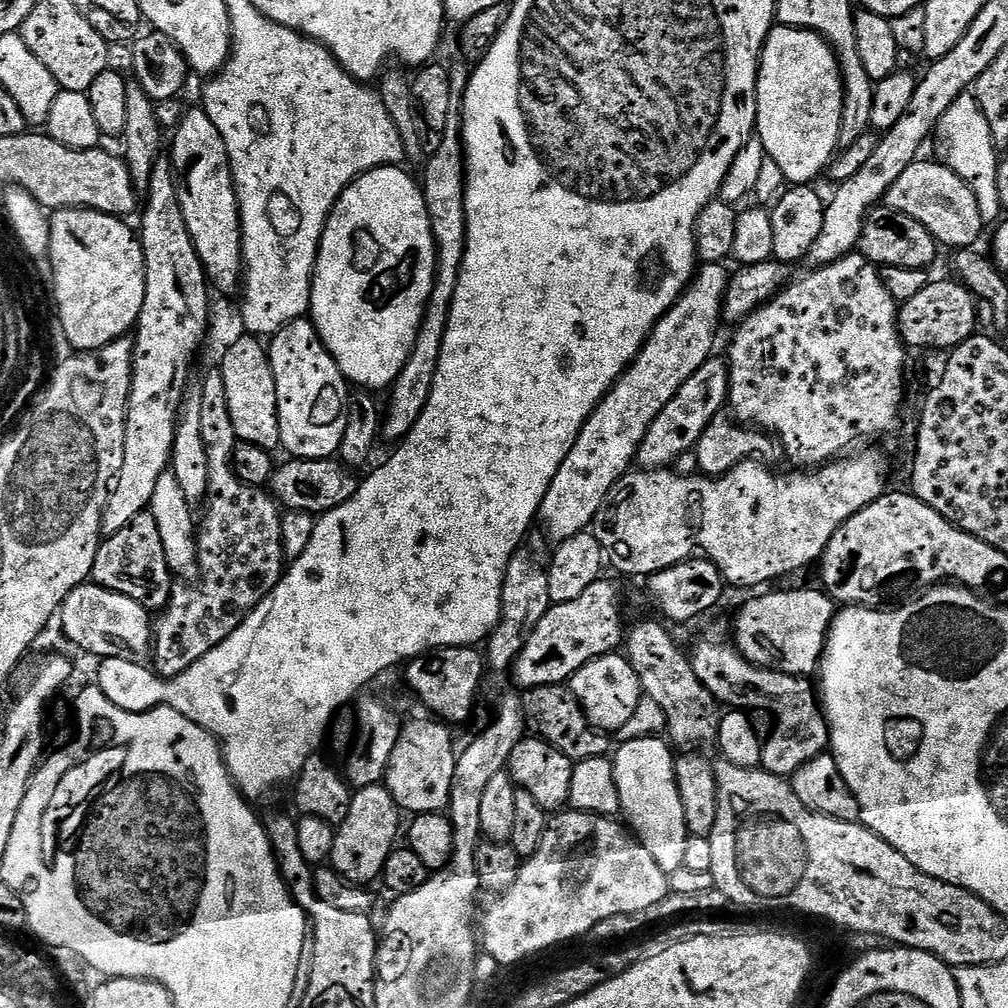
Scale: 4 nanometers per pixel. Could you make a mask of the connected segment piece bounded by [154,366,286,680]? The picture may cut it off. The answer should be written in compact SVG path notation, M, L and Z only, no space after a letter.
M219 367L212 369L204 376L204 385L198 389L202 402L202 442L206 446L206 458L210 466L210 482L204 520L198 524L198 568L200 564L200 584L184 584L175 589L171 600L159 613L154 624L154 653L156 664L154 670L164 679L172 680L182 674L198 658L210 654L214 646L218 646L265 600L274 590L280 577L286 571L282 526L283 515L281 505L271 491L255 488L236 477L234 457L236 454L236 431L230 418L230 402L226 402L226 382L222 378Z

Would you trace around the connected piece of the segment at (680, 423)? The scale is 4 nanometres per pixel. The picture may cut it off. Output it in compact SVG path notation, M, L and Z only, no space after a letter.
M710 358L674 394L674 398L654 418L652 425L646 430L646 438L638 450L636 460L639 467L644 470L668 468L675 465L676 460L682 454L693 451L696 444L702 438L702 434L712 424L713 420L721 415L720 412L730 400L730 364L727 359Z

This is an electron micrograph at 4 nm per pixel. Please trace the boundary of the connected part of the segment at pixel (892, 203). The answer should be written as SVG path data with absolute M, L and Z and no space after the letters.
M923 160L912 163L888 191L885 205L922 223L943 247L950 246L952 250L975 247L984 228L981 199L951 167L939 163Z

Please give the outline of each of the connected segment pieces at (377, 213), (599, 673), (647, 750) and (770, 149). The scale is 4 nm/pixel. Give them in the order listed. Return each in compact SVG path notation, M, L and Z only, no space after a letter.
M389 166L364 172L341 194L324 227L324 233L320 239L320 249L316 255L316 273L312 275L312 307L310 309L312 325L316 327L320 341L334 358L344 379L364 390L391 389L402 374L402 370L410 358L410 350L414 350L414 342L418 338L418 330L422 326L424 311L428 306L428 299L432 294L436 278L436 238L432 233L432 222L424 201L424 189L418 183L417 177L415 180L410 173L403 172L402 169L403 167L400 166Z
M609 654L594 658L585 668L580 669L570 681L570 687L583 704L589 725L593 729L612 734L618 728L626 726L642 707L642 689L639 675L635 672L627 655Z
M648 734L621 743L617 747L617 756L614 756L614 766L617 787L620 789L621 811L628 816L629 827L664 872L671 874L684 865L690 833L677 779L677 757L668 749L666 741L656 737Z
M773 27L768 33L768 41L764 43L764 51L760 54L760 73L756 75L756 126L755 135L762 142L764 154L767 159L773 160L782 170L785 181L792 186L808 186L827 169L832 162L832 157L838 151L840 144L840 127L842 126L842 106L844 105L844 76L840 73L840 63L836 60L836 54L832 46L827 44L817 32L811 32L805 28Z

